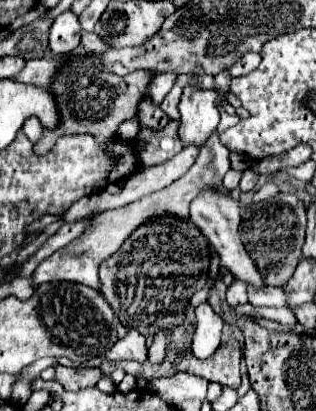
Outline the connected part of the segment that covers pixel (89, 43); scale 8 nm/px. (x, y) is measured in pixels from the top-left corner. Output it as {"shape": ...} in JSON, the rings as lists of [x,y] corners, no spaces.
{"shape":[[[81,31],[81,44],[89,52],[102,53],[110,47],[95,33]]]}

